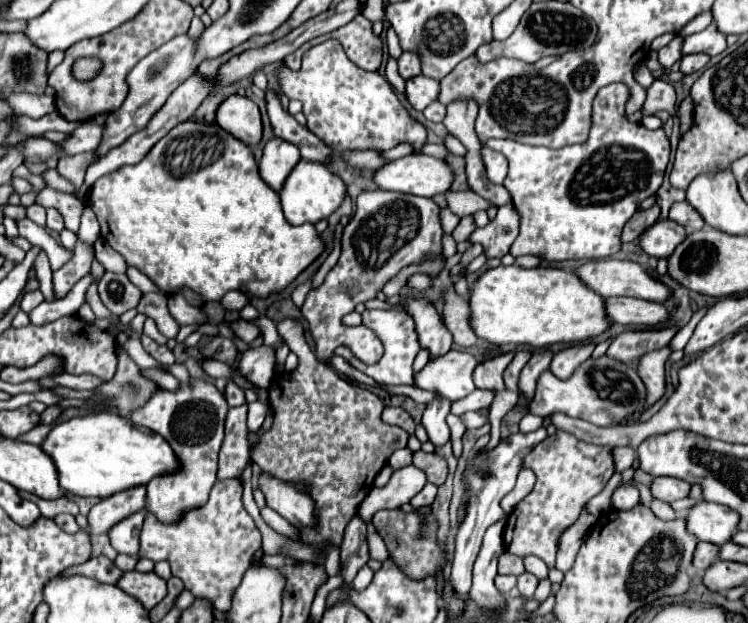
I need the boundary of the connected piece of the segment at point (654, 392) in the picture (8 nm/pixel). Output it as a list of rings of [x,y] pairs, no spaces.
[[[665,345],[657,351],[649,351],[639,359],[637,373],[647,387],[647,399],[643,411],[647,411],[653,403],[657,403],[665,393],[665,361],[671,355],[671,347]]]

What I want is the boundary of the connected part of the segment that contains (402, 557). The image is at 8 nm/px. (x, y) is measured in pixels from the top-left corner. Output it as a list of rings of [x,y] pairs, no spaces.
[[[385,509],[385,511],[375,513],[373,525],[375,525],[377,533],[383,537],[391,559],[399,561],[399,567],[409,577],[421,579],[421,577],[427,577],[427,575],[435,575],[437,569],[443,567],[445,557],[443,557],[443,547],[435,539],[435,531],[437,531],[435,519],[429,519],[425,537],[419,537],[419,515],[417,513],[405,513],[401,509],[391,509],[391,511]]]

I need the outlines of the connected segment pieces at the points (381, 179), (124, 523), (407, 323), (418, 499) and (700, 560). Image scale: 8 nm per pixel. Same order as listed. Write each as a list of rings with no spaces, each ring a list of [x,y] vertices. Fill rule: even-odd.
[[[413,153],[403,159],[391,161],[375,171],[373,181],[379,189],[411,193],[419,197],[435,197],[451,189],[455,175],[447,161]]]
[[[139,511],[129,515],[127,519],[121,519],[107,531],[111,545],[117,553],[125,553],[125,555],[139,553],[139,531],[141,531],[143,519],[145,519],[145,513]]]
[[[367,309],[367,311],[363,311],[361,317],[363,317],[363,325],[369,327],[381,339],[381,343],[385,347],[383,357],[375,365],[367,367],[365,363],[359,363],[357,359],[351,359],[351,353],[347,349],[343,349],[343,347],[337,347],[335,355],[341,355],[351,367],[355,367],[357,371],[361,371],[367,377],[375,379],[377,383],[383,383],[383,385],[403,385],[403,383],[411,385],[413,383],[413,369],[411,369],[411,365],[413,365],[415,355],[421,349],[419,341],[417,341],[417,335],[415,335],[415,323],[413,323],[413,319],[407,313],[401,313],[397,309],[385,309],[385,311],[381,311],[381,309],[369,311]]]
[[[427,483],[413,499],[411,499],[411,505],[413,507],[429,507],[433,501],[435,501],[435,495],[437,495],[437,487],[435,485],[431,485],[431,483]]]
[[[697,543],[697,549],[693,553],[693,567],[695,569],[707,569],[715,559],[717,559],[717,553],[719,553],[719,547],[711,545],[711,543]]]

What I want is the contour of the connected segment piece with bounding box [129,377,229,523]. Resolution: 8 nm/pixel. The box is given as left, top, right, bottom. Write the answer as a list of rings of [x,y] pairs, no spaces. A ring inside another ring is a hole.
[[[191,377],[189,383],[181,383],[177,391],[157,387],[151,399],[131,413],[129,419],[135,425],[163,435],[179,459],[177,473],[165,473],[147,483],[145,509],[155,513],[157,519],[169,523],[173,519],[179,519],[183,511],[201,507],[207,501],[209,491],[217,479],[217,455],[223,441],[223,423],[227,409],[229,405],[225,401],[225,395],[213,383]]]

